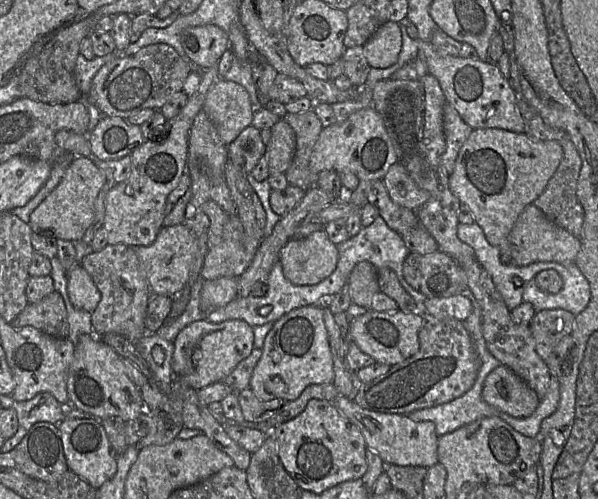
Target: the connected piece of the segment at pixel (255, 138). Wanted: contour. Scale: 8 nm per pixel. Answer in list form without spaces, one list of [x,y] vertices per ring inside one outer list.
[[[253,125],[246,127],[227,146],[228,160],[231,160],[245,174],[251,173],[260,158],[266,153],[260,130]]]

